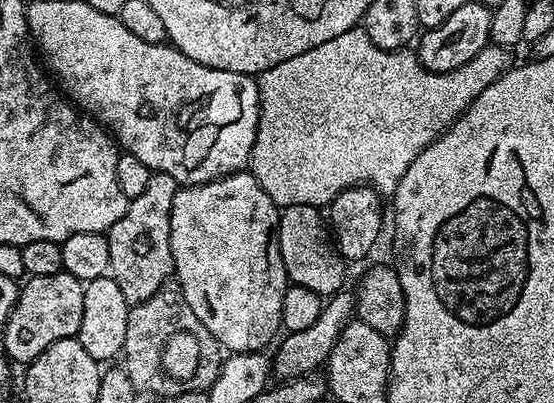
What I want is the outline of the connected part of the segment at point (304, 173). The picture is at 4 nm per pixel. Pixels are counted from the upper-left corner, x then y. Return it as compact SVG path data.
M361 28L341 32L341 36L333 36L333 40L325 40L325 44L317 44L317 48L309 48L309 52L301 52L301 56L293 56L269 68L264 74L258 75L259 127L251 149L249 172L255 177L257 184L265 188L265 192L273 199L275 205L280 208L297 204L309 204L323 208L341 192L348 190L350 186L371 186L374 190L378 190L380 195L394 195L397 184L401 184L401 176L405 176L405 168L409 168L409 164L417 160L417 156L426 146L437 141L459 119L460 114L467 111L469 104L473 104L473 100L477 100L477 96L481 96L481 92L485 92L489 84L493 84L493 80L497 80L506 70L511 69L513 65L511 54L512 51L508 47L489 44L481 48L481 52L477 52L477 56L469 60L469 64L461 64L461 68L453 68L453 72L433 72L423 67L419 62L418 53L410 49L382 50L377 48L377 44L373 44L373 40L369 40L369 36Z

